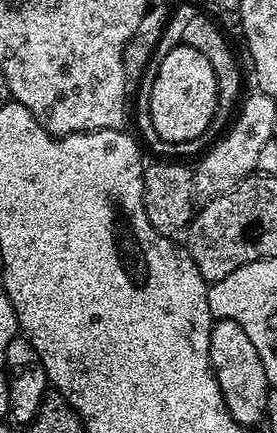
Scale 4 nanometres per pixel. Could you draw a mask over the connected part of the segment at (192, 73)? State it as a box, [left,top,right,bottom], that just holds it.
[151,43,218,146]

